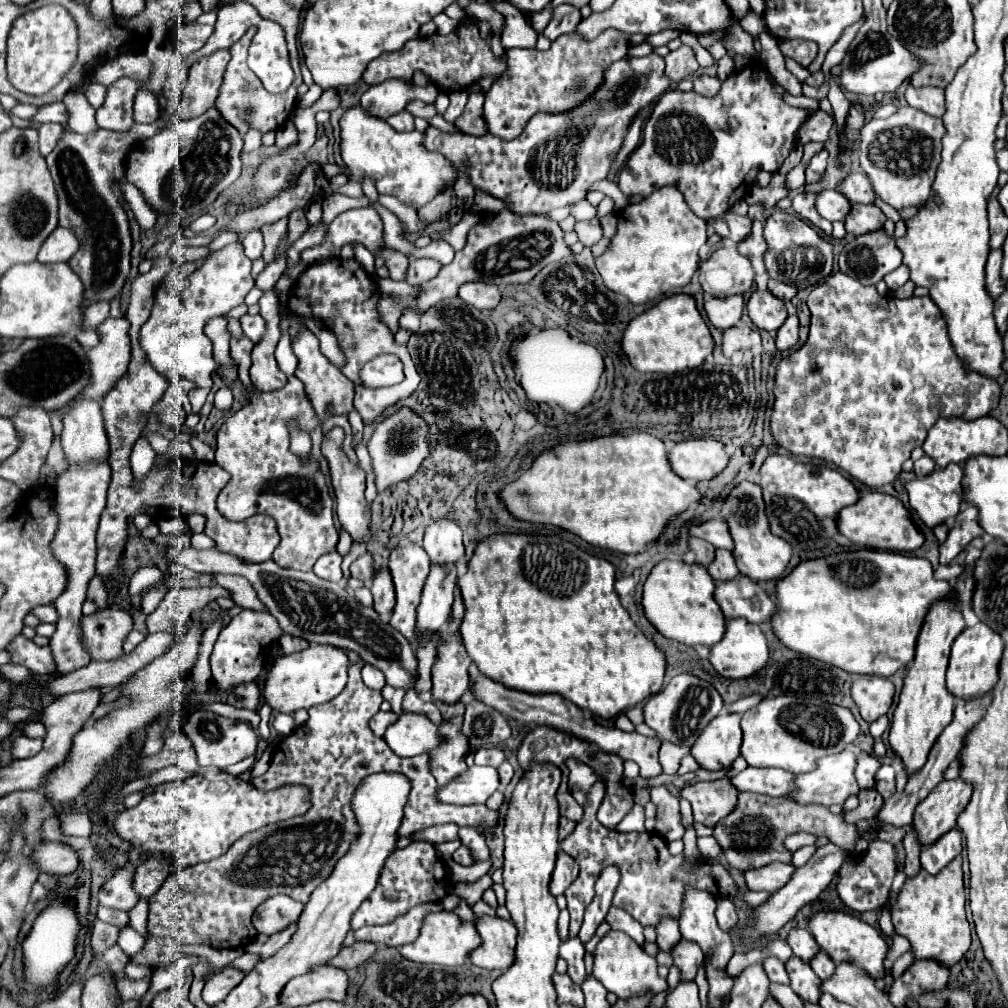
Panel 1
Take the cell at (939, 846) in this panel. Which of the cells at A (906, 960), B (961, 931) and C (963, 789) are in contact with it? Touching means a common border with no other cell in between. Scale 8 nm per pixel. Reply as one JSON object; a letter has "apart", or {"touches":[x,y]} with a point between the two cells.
{"A":"apart","B":{"touches":[941,868]},"C":{"touches":[939,836]}}

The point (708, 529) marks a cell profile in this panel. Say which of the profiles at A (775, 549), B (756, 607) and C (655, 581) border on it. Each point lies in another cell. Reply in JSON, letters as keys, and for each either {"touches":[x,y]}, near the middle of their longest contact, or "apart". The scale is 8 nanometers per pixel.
{"A":{"touches":[728,530]},"B":"apart","C":"apart"}

